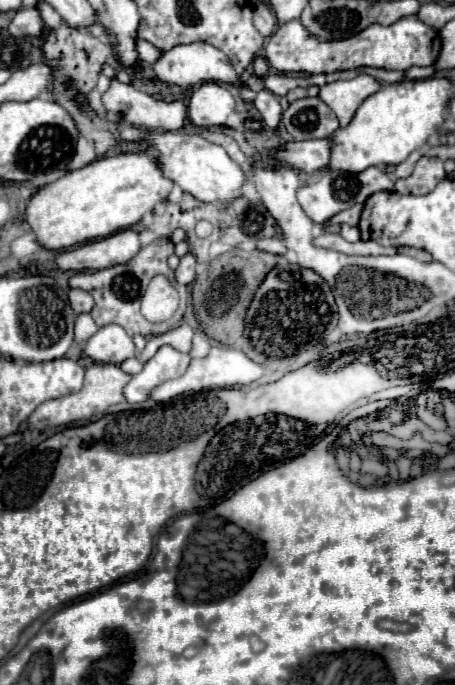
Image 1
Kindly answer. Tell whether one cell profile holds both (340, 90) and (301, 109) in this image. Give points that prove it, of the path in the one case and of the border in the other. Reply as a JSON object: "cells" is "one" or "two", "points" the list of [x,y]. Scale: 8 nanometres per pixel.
{"cells":"two","points":[[318,97],[334,112],[341,127]]}

